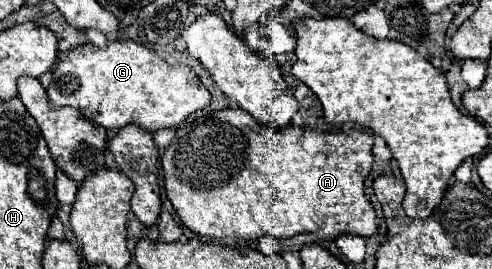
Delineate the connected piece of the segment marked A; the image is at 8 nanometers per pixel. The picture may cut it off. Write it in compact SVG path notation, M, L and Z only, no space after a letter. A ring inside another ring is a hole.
M223 109L209 115L193 115L179 129L175 143L171 143L161 159L165 173L167 199L175 207L179 219L193 233L213 241L243 239L253 241L263 235L295 237L299 233L315 233L321 239L333 241L339 235L373 237L377 231L375 209L365 199L365 177L373 165L373 135L361 129L349 131L305 131L293 125L285 129L271 129L253 121L243 109ZM225 127L239 131L225 135Z

